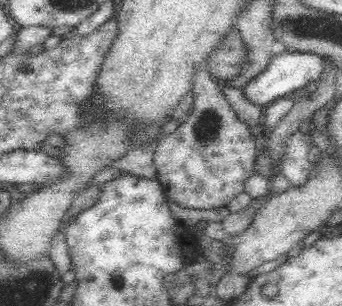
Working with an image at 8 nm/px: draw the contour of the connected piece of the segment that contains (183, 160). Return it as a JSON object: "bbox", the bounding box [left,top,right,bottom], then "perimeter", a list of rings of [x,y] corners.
{"bbox":[154,65,257,210],"perimeter":[[[204,65],[194,66],[196,72],[192,76],[193,98],[190,116],[180,121],[179,126],[159,140],[154,158],[157,180],[164,187],[168,199],[172,199],[182,208],[194,210],[212,210],[227,206],[236,196],[244,193],[245,181],[255,174],[257,160],[256,141],[249,128],[240,120],[226,101],[224,93],[214,81]]]}

